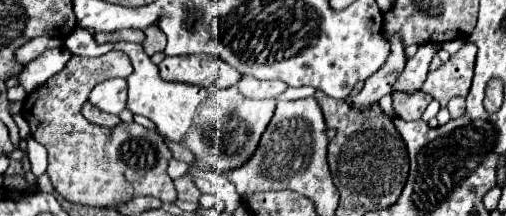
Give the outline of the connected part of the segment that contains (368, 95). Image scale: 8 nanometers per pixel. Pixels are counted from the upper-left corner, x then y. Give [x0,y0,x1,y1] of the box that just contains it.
[345,38,405,108]

